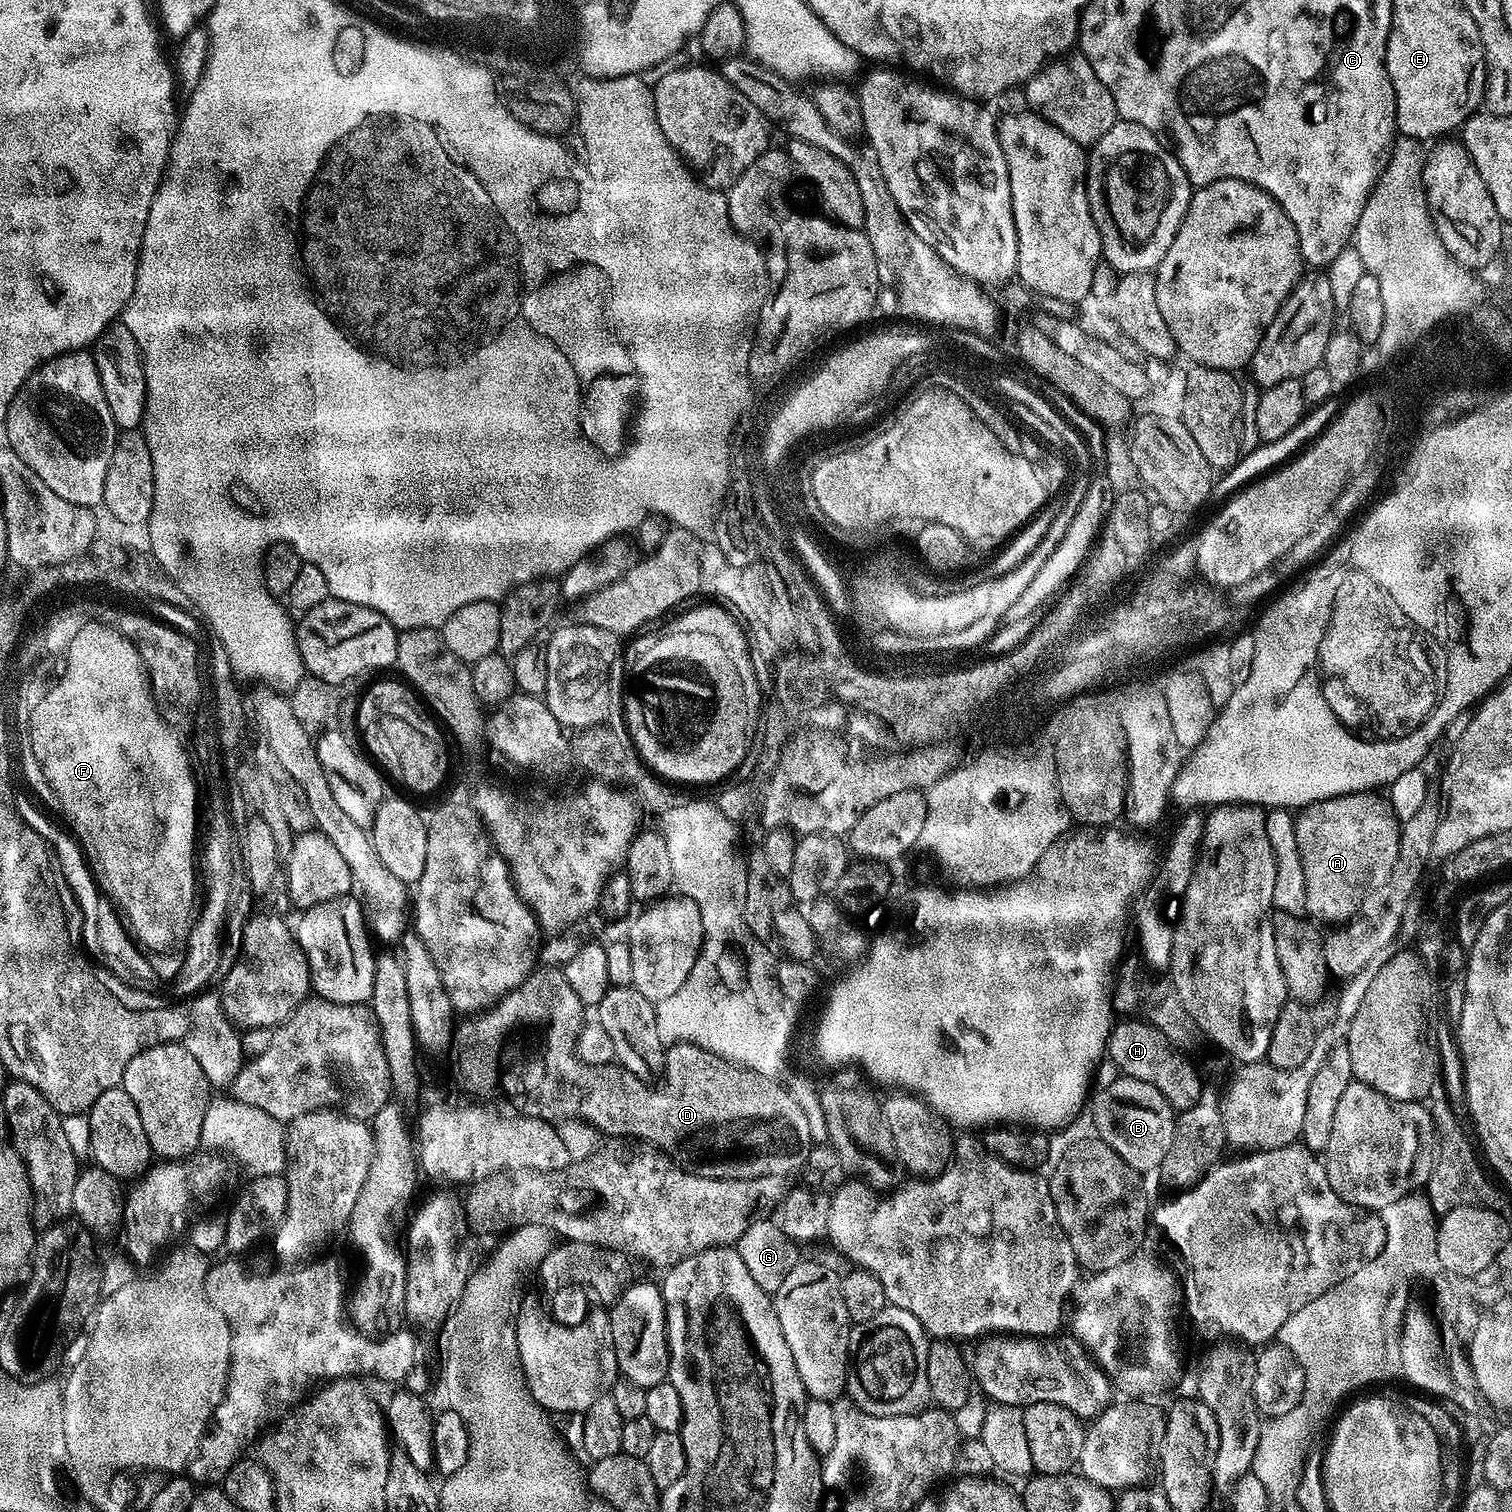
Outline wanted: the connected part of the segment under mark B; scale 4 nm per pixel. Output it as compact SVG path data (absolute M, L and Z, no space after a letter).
M1117 1075L1116 1080L1109 1082L1105 1088L1100 1088L1091 1093L1090 1108L1092 1104L1092 1124L1096 1127L1095 1135L1126 1166L1130 1166L1135 1172L1147 1174L1155 1173L1160 1167L1162 1158L1166 1156L1166 1150L1170 1148L1170 1142L1173 1138L1174 1126L1176 1125L1176 1116L1174 1110L1150 1086L1150 1082L1138 1082L1138 1078Z

